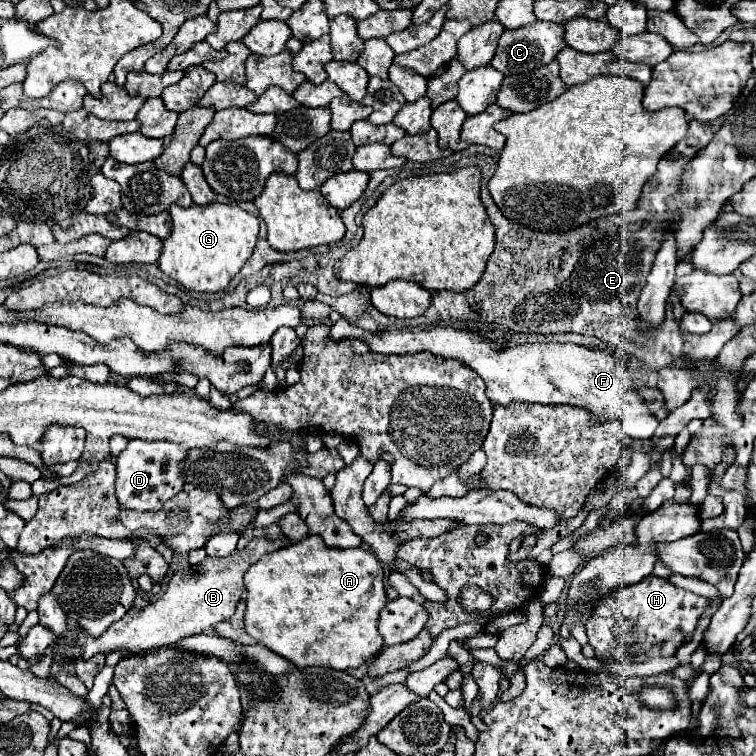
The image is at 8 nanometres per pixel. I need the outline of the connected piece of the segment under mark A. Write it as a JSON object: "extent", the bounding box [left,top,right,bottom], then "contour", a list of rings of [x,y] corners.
{"extent":[245,535,387,671],"contour":[[[307,535],[289,547],[263,555],[263,559],[247,569],[245,631],[257,643],[265,645],[297,667],[331,667],[337,671],[359,667],[383,647],[383,639],[377,633],[377,619],[387,603],[383,577],[383,567],[373,551],[363,547],[331,549],[323,543],[323,539],[319,539],[319,535]]]}

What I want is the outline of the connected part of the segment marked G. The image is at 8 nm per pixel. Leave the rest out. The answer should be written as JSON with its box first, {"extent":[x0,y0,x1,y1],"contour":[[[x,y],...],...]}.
{"extent":[159,203,259,293],"contour":[[[211,203],[207,207],[191,205],[189,209],[173,205],[171,217],[173,231],[163,241],[159,269],[189,291],[213,293],[225,289],[255,249],[259,233],[257,217],[239,209],[237,205],[223,203]]]}

